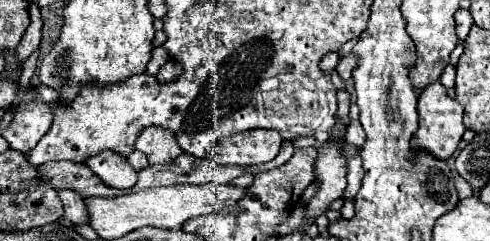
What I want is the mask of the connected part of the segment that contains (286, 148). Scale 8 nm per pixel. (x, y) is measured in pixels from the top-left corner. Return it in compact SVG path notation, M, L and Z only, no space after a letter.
M284 141L279 154L275 159L273 159L273 161L261 165L248 166L246 172L255 175L257 173L265 172L279 167L290 159L290 157L293 155L293 152L294 147L289 142Z

